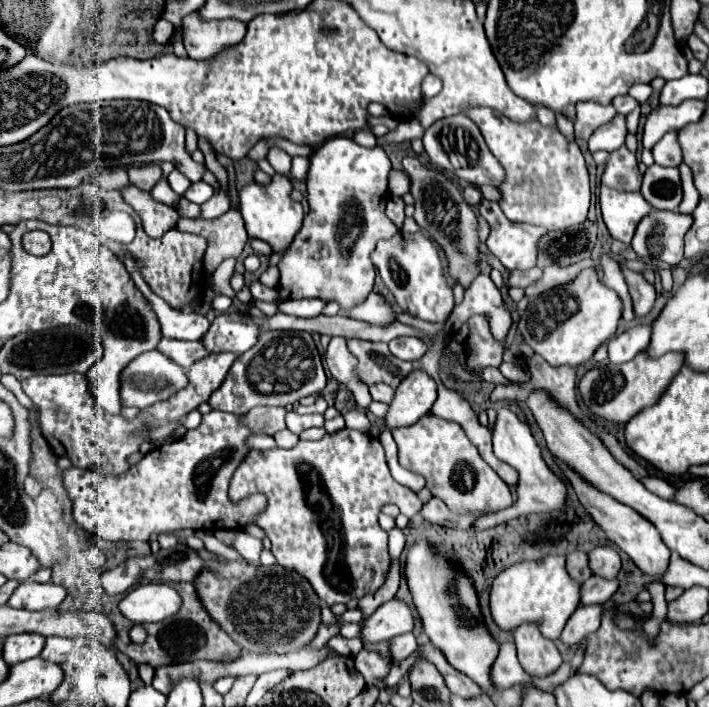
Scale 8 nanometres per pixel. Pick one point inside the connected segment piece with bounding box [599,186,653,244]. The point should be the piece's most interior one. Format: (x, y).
(622, 211)

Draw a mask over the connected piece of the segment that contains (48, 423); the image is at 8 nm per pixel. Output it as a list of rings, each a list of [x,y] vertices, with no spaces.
[[[76,372],[61,375],[35,374],[21,382],[23,392],[41,410],[41,434],[57,456],[67,456],[77,468],[93,468],[101,474],[119,476],[129,470],[127,456],[137,452],[141,442],[147,440],[147,430],[133,434],[143,428],[149,414],[141,412],[135,420],[127,420],[121,414],[111,416],[103,412],[91,396],[87,376]]]

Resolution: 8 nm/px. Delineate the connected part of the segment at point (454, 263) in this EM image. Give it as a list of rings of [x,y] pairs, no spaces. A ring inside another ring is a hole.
[[[403,158],[403,170],[411,180],[411,194],[415,198],[415,222],[445,250],[449,276],[463,288],[471,286],[471,280],[479,274],[479,236],[477,236],[477,216],[473,208],[463,200],[463,194],[451,178],[443,172],[423,166],[417,158]]]

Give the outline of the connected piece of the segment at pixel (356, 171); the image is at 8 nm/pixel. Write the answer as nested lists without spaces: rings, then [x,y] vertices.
[[[335,136],[313,152],[311,172],[307,174],[309,212],[301,232],[295,236],[291,248],[283,254],[279,266],[279,290],[283,290],[283,298],[321,298],[323,302],[335,300],[341,308],[339,312],[347,314],[347,308],[361,304],[369,296],[375,282],[375,266],[369,256],[381,238],[391,238],[397,232],[397,226],[385,216],[389,170],[391,162],[381,146],[363,148],[345,136]]]

